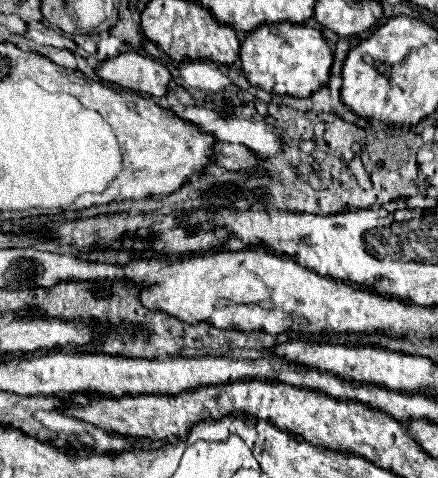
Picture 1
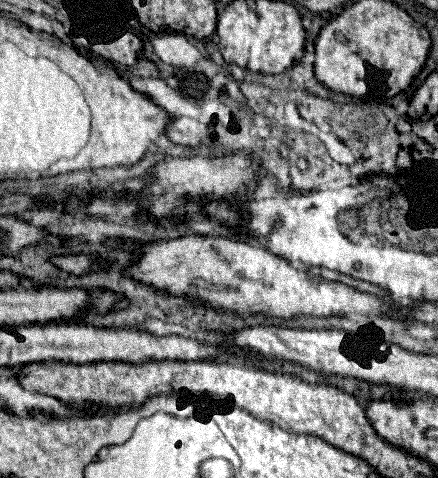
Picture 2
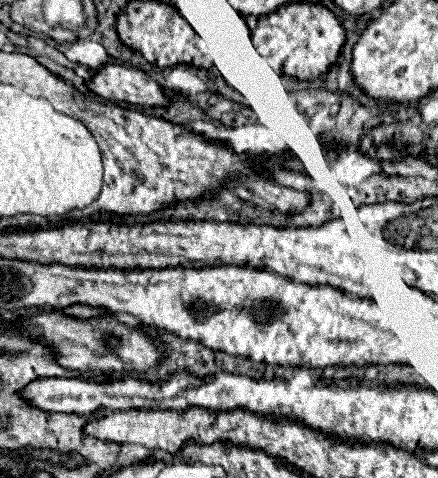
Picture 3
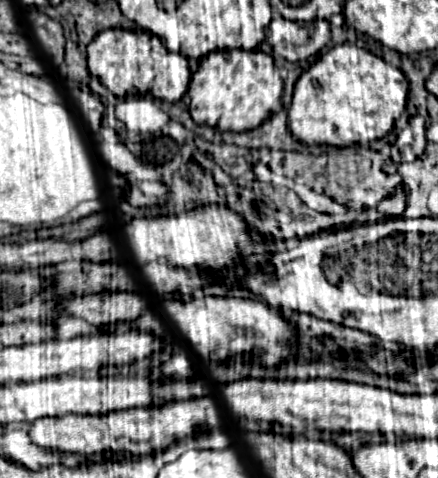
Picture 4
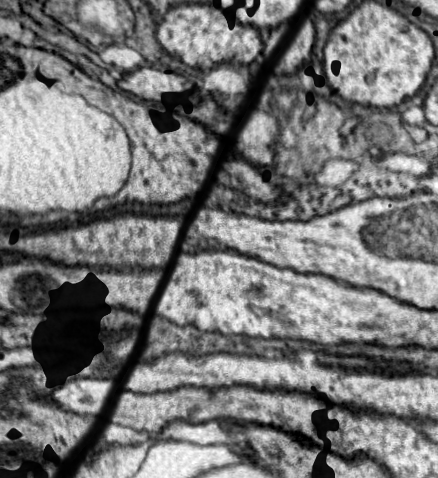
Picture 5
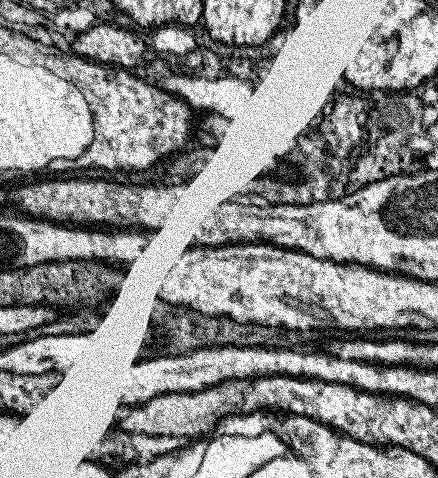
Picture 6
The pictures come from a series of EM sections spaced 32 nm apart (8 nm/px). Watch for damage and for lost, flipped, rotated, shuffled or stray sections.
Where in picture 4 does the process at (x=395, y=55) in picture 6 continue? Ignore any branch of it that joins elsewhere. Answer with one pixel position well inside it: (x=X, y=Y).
(x=349, y=95)

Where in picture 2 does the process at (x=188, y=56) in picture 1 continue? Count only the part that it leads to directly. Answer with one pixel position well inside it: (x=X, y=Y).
(x=163, y=0)

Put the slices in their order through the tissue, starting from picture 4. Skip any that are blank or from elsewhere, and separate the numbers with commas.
4, 2, 1, 6, 5, 3

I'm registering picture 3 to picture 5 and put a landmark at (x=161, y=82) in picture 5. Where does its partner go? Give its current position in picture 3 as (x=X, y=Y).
(x=124, y=79)

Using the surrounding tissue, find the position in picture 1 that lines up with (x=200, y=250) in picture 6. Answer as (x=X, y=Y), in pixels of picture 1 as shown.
(x=188, y=259)

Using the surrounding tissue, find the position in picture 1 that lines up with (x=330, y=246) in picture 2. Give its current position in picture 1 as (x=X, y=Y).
(x=354, y=261)

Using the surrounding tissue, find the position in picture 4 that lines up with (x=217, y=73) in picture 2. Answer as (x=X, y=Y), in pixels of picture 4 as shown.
(x=184, y=134)

